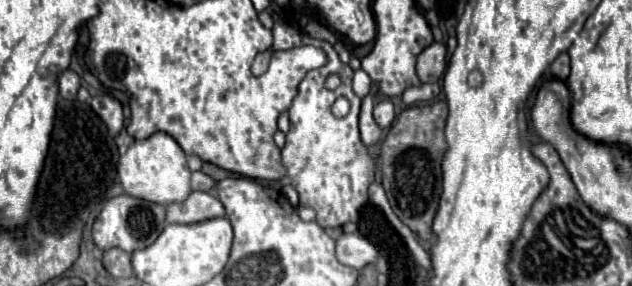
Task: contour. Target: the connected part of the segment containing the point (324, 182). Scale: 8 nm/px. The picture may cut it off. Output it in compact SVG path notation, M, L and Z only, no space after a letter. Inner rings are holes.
M286 17L274 23L272 49L256 55L252 63L252 75L258 77L264 73L266 61L272 57L274 51L292 49L300 45L318 45L324 47L324 51L328 53L328 63L308 73L308 77L298 87L296 99L292 101L292 107L288 111L290 131L286 135L286 145L282 149L282 163L286 167L288 177L292 179L292 187L300 195L300 205L312 207L316 211L316 223L320 227L342 227L348 221L358 221L360 209L368 201L368 185L374 181L374 161L368 155L368 149L360 141L358 133L358 113L362 99L358 99L358 95L354 95L352 91L354 71L350 69L350 65L344 65L340 61L336 49L328 41L308 37L300 27L294 27L292 24L293 22ZM332 73L336 73L342 81L334 91L324 87L326 77ZM342 95L348 97L352 107L348 117L338 119L330 113L330 107Z

